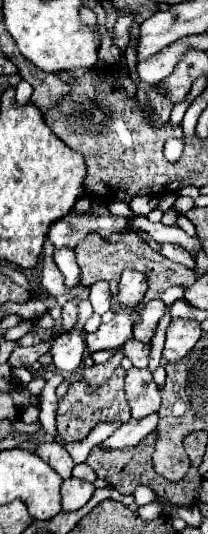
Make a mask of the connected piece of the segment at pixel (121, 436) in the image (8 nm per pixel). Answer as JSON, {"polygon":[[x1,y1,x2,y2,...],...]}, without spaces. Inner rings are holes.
{"polygon":[[150,414,142,420,130,420,126,424,122,424,118,430,114,430,100,446,104,450,122,450,122,448,132,448,136,446,142,438,146,438,150,432,156,430,158,424,158,416]]}

